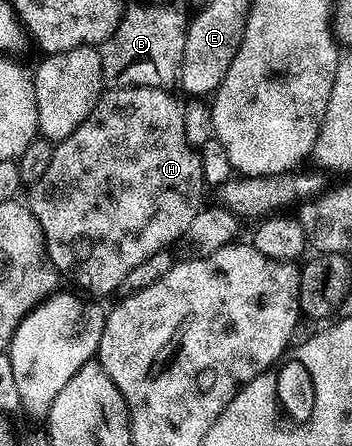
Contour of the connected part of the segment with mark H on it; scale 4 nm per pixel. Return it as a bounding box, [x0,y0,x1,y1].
[25,88,205,298]

